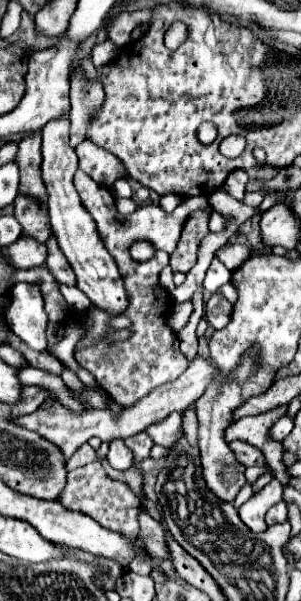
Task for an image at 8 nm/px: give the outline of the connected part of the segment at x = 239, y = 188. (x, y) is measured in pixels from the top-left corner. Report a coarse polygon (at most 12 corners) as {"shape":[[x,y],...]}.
{"shape":[[236,170],[228,176],[224,188],[232,198],[242,202],[248,174]]}

